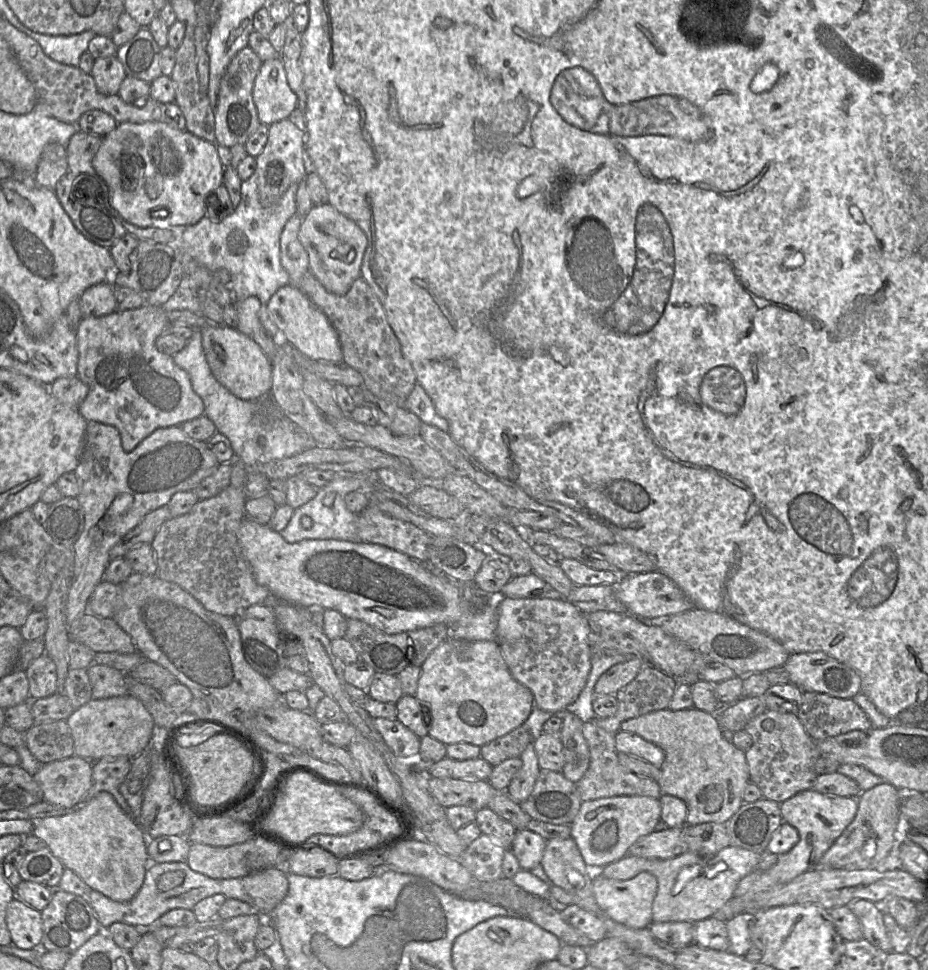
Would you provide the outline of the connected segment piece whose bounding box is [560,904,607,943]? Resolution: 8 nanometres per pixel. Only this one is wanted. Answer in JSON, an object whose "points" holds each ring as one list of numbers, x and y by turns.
{"points":[[575,904,560,911,561,918,587,937,590,943,598,942,607,936,604,920]]}

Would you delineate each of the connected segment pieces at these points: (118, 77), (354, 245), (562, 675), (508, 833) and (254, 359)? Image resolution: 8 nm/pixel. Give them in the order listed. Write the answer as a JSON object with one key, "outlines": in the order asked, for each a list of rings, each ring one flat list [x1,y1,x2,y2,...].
{"outlines":[[[116,55,95,59,91,75,98,91,105,95,118,94,120,85,127,76]],[[331,204,314,205,309,214,303,218,299,239,309,258,309,271,331,293,345,295,353,282,361,276,361,266,367,248,367,238,363,230,350,218,340,213]],[[498,598,496,641,509,672,532,692,534,706,541,710,561,714,579,697,591,669,588,634,586,614,565,598]],[[489,808,476,811,476,824,482,834,491,838,506,851,511,848,517,829]],[[208,323,201,329,202,347,215,378,242,400,260,400,270,395,272,387,271,359,249,336,237,328]]]}

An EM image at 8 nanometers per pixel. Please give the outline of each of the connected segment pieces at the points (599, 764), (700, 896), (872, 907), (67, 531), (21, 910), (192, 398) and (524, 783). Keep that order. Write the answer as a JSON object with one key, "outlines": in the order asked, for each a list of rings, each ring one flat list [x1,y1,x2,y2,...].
{"outlines":[[[595,719,583,724,583,735,590,752,590,761,584,776,576,783,582,802,614,796,648,796,660,798,659,784,652,778,638,776,623,767,618,759,615,746,615,733,610,733,595,724]],[[727,846,710,858,684,853,671,859,655,860,635,856,623,858,604,866,598,873,604,877,625,881,647,872,657,879,657,892,652,904,652,923,696,923,713,917,733,897,739,881,755,870,761,853]],[[860,899,853,901,850,905,844,905,844,906,849,906,850,910,859,920,862,929,862,938,867,940,873,946,886,952,887,954,892,951,890,938,887,934,883,922,884,913,881,910,881,903,876,904,868,900]],[[62,497,50,504,43,526,54,541,74,547,84,527,84,513,77,497]],[[16,896,7,905,6,924,12,944,16,947,31,950,41,946,43,937,41,912]],[[145,304,140,308,114,311,101,317,83,318,76,329,79,353,77,377,88,386,87,396,78,410,86,421,115,426,126,451,133,450,157,428,181,426,205,413,203,400,194,392,187,372,174,362,171,355,160,352,155,346,156,339,163,332,170,331,170,325,162,306]],[[532,743,520,755,522,766,512,778,506,794,520,804,531,794,540,773,538,758]]]}

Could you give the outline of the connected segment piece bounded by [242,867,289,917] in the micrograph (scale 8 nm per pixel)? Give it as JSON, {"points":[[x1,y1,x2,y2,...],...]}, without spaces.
{"points":[[276,867,267,868,248,874,242,878,247,893,264,903,264,917,283,901,288,892,287,876]]}

